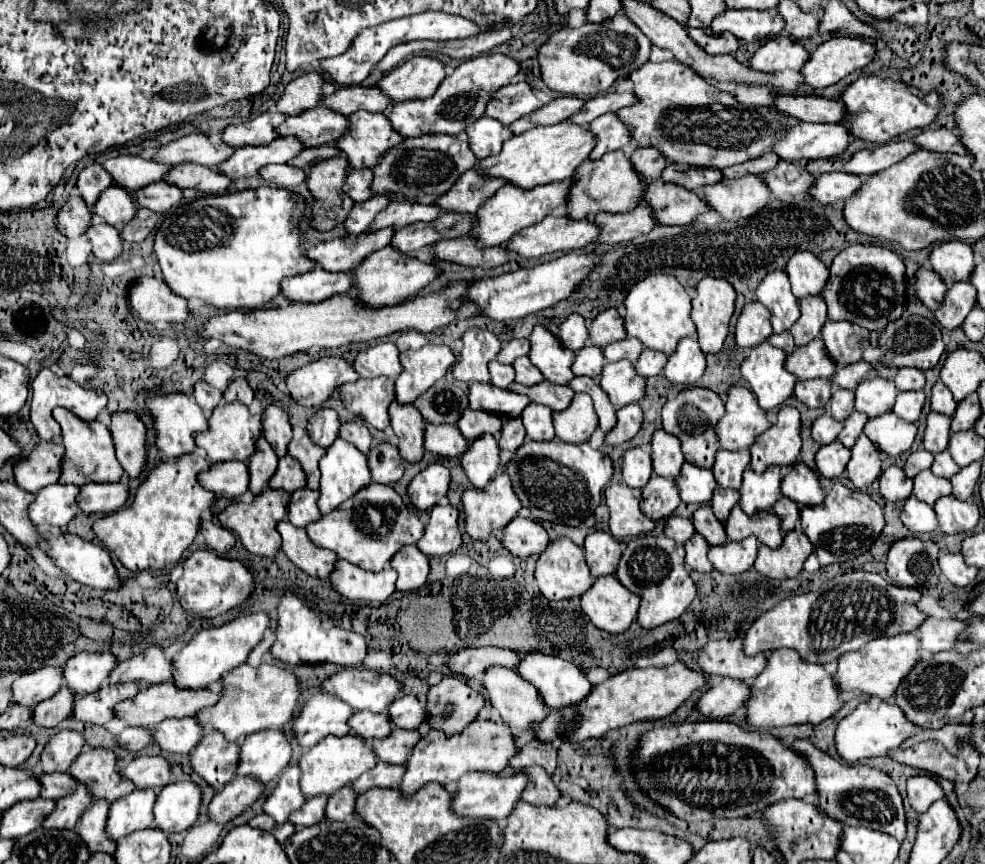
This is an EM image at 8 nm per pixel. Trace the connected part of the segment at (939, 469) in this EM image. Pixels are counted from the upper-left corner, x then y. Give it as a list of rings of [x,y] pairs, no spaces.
[[[942,451],[934,457],[934,465],[932,465],[932,473],[936,477],[944,477],[944,479],[950,479],[952,475],[956,475],[960,471],[960,467],[954,463],[952,455],[948,451]]]

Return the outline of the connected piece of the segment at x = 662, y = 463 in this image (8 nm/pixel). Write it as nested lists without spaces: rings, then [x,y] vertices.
[[[664,429],[654,433],[652,463],[654,463],[654,473],[660,477],[676,477],[684,463],[680,441],[676,437],[670,437],[670,433],[666,433]]]

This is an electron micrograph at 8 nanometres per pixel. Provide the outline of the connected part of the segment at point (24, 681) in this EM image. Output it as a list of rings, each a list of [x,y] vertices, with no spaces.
[[[42,667],[38,671],[20,675],[12,683],[10,703],[18,703],[18,705],[32,709],[32,705],[46,701],[60,687],[62,687],[62,671],[56,667]]]

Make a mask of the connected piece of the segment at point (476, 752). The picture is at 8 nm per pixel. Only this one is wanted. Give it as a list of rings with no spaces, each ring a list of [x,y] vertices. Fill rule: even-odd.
[[[472,721],[464,731],[446,737],[436,729],[430,729],[414,747],[406,761],[406,773],[400,783],[402,797],[410,797],[428,781],[450,785],[458,781],[468,771],[488,771],[500,773],[512,755],[516,755],[516,743],[506,723],[492,723],[492,721]]]

